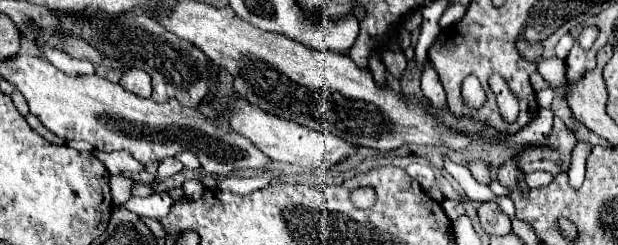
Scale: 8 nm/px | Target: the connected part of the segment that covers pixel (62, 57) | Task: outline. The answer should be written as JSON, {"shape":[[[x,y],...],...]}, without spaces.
{"shape":[[[40,47],[44,57],[54,63],[60,71],[68,73],[68,75],[88,75],[88,73],[94,73],[94,65],[88,63],[88,61],[82,61],[82,59],[72,59],[68,57],[66,53],[62,51],[48,51],[48,47]]]}

